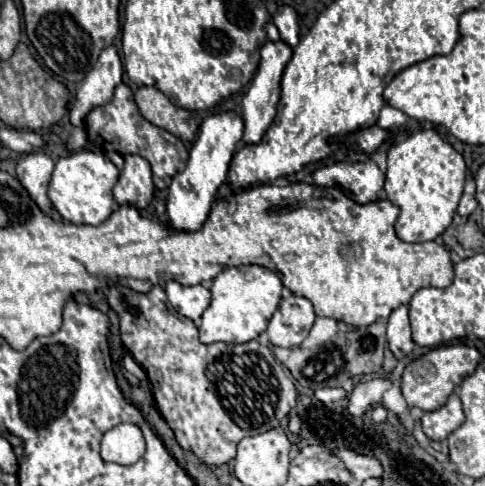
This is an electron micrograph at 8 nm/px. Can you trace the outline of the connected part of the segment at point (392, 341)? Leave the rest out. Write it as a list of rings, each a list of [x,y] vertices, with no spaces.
[[[400,305],[390,313],[388,319],[388,345],[396,359],[406,357],[414,349],[414,339],[408,321],[408,305]]]

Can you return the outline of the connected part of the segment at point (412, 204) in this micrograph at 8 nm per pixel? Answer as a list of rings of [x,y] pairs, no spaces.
[[[416,131],[398,139],[388,149],[386,171],[386,199],[400,209],[396,221],[396,235],[402,241],[424,243],[442,235],[456,215],[460,195],[464,191],[466,163],[460,153],[452,149],[436,131]]]

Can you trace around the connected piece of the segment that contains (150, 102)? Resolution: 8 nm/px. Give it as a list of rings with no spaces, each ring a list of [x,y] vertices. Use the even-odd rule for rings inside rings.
[[[140,87],[134,93],[140,115],[148,119],[152,125],[166,129],[176,135],[184,143],[192,143],[198,133],[198,123],[188,109],[176,107],[160,89],[156,87]]]

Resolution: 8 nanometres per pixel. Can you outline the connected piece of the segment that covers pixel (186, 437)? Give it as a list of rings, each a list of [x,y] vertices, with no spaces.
[[[120,285],[110,287],[108,303],[120,315],[122,343],[144,367],[152,385],[156,405],[174,431],[180,447],[192,451],[208,467],[230,463],[236,457],[236,445],[240,439],[260,435],[264,431],[270,431],[272,427],[278,427],[280,421],[288,417],[288,413],[296,407],[298,391],[268,347],[260,345],[258,341],[250,341],[244,345],[230,345],[228,351],[226,343],[200,343],[194,323],[190,319],[186,321],[178,317],[178,313],[170,307],[162,287],[152,287],[152,291],[146,295],[134,293]]]

